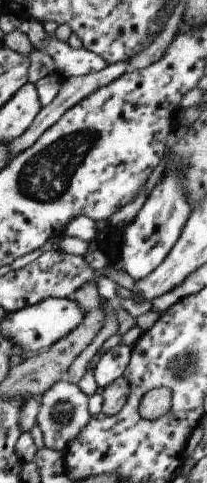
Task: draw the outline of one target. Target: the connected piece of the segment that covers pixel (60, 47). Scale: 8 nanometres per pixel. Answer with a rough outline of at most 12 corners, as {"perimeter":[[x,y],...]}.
{"perimeter":[[23,20],[18,29],[36,50],[49,53],[67,77],[85,76],[109,66],[84,47],[46,33],[41,21]]}

